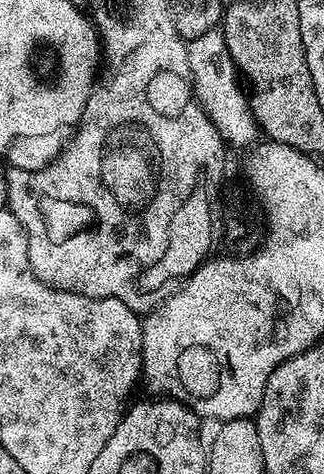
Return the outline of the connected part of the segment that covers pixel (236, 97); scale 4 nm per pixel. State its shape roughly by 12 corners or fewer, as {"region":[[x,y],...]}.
{"region":[[222,30],[187,43],[193,95],[224,144],[250,148],[251,116]]}

